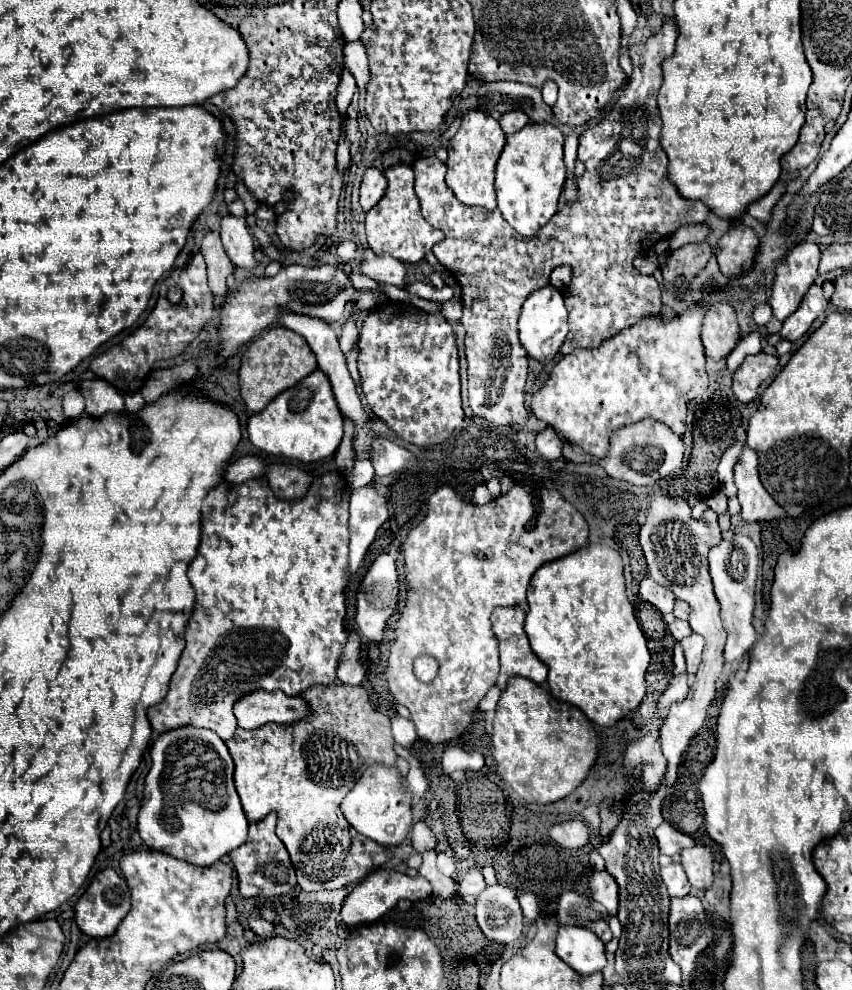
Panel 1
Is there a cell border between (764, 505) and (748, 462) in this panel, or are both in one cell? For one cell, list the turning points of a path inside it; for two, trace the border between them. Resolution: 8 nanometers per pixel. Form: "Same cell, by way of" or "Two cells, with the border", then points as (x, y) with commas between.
Same cell, by way of (763, 496)

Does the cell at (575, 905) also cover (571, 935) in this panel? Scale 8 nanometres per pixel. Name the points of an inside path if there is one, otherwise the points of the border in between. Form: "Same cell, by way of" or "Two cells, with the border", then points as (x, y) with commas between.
Two cells, with the border (559, 927), (572, 925), (587, 928), (605, 943)

